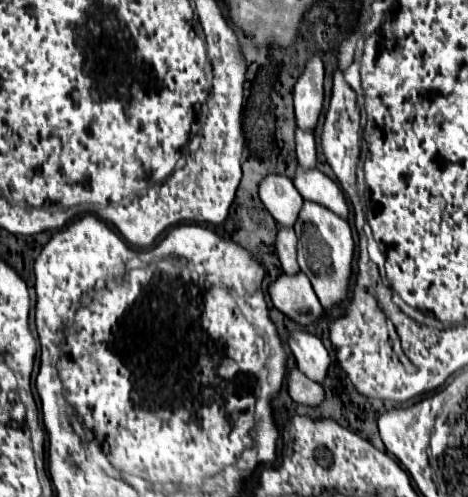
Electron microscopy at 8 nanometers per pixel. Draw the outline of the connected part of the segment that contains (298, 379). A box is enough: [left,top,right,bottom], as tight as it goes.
[287,369,325,405]

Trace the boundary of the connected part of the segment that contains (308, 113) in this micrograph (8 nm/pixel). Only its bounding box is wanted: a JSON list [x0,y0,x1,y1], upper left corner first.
[293,53,323,129]

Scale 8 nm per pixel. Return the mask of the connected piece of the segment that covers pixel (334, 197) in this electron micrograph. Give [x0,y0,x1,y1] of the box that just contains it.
[293,165,349,219]

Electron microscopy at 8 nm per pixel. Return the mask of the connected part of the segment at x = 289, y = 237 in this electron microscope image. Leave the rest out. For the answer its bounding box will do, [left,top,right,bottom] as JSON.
[275,223,299,273]

